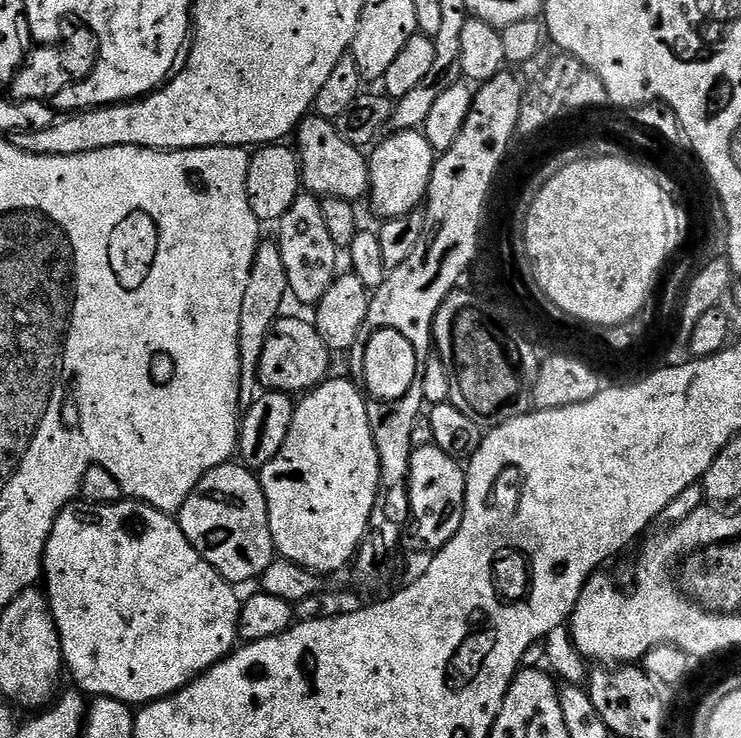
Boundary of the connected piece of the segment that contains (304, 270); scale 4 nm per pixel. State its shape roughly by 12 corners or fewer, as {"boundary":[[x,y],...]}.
{"boundary":[[320,200],[278,221],[291,299],[315,306],[338,275]]}

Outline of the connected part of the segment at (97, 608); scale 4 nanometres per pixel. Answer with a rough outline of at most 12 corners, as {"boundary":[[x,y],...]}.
{"boundary":[[73,502],[42,584],[79,691],[143,706],[237,647],[169,513]]}

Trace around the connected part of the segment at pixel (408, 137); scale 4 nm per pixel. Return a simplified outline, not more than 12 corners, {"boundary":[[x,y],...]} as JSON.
{"boundary":[[423,131],[385,135],[367,162],[384,220],[425,203],[438,159]]}

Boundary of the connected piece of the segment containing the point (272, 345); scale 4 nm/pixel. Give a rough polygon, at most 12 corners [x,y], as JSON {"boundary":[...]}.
{"boundary":[[286,316],[266,338],[264,390],[307,394],[334,356],[311,319]]}

